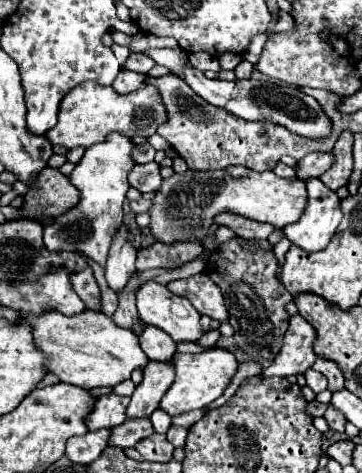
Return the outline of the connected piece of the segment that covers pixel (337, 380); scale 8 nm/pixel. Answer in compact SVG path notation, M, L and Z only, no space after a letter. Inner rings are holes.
M317 357L317 361L313 363L313 369L323 373L329 379L329 391L339 391L343 387L343 373L341 373L341 369L337 367L335 361Z

